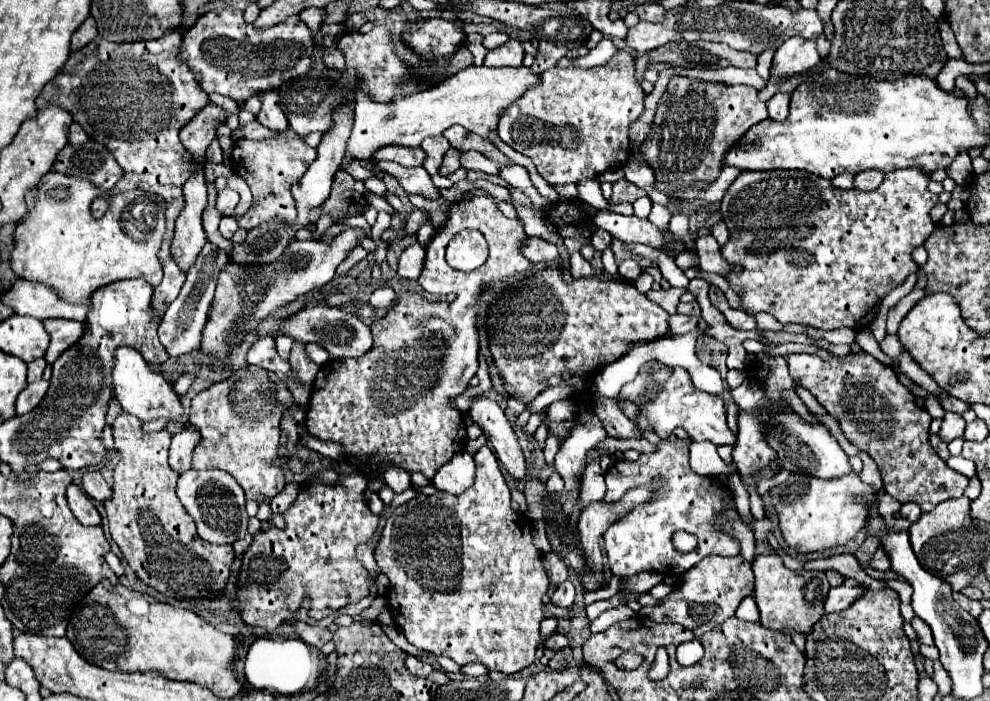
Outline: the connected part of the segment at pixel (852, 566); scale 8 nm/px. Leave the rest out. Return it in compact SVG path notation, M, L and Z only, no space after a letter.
M840 554L828 558L807 561L803 570L827 571L834 569L846 578L854 578L860 585L872 591L879 591L887 587L884 580L877 580L870 577L860 566L854 555Z

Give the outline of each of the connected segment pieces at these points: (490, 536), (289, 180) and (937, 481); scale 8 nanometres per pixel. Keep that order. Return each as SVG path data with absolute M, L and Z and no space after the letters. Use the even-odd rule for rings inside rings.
M482 447L476 455L476 479L474 485L464 491L462 495L450 495L444 491L436 491L434 495L426 497L426 495L418 495L414 499L410 499L408 503L396 507L392 511L392 515L386 519L386 525L382 529L382 537L376 545L376 563L380 567L380 571L390 579L390 587L388 587L388 609L396 621L396 625L402 629L402 633L406 635L406 639L430 653L430 655L438 655L438 657L450 657L452 661L456 661L458 665L466 665L466 663L482 663L492 671L502 671L506 675L512 675L516 671L522 671L524 667L534 663L534 653L540 641L540 623L546 619L544 617L544 603L542 597L548 593L550 587L550 577L542 565L542 553L536 549L534 541L532 541L532 525L526 519L526 515L516 513L510 507L510 489L504 481L504 475L500 471L500 463L494 457L494 453L488 447Z
M286 129L276 137L262 139L262 141L245 138L236 141L232 159L234 171L248 183L256 201L256 205L248 209L248 213L238 221L238 225L244 229L252 229L274 217L280 217L284 221L294 221L296 207L294 207L294 197L290 193L290 187L302 179L308 165L316 159L316 149L306 145L302 135Z
M794 353L788 357L788 367L790 377L808 389L840 423L846 439L878 463L888 495L900 503L914 501L922 507L922 511L932 511L938 503L964 493L968 477L950 469L946 461L936 455L928 441L932 417L914 403L914 395L898 381L890 367L866 353L850 353L846 359L828 361L822 361L818 355Z

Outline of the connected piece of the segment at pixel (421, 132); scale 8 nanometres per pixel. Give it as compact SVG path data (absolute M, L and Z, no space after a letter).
M470 65L456 75L444 79L430 91L414 93L402 99L392 101L390 105L380 105L368 99L368 95L360 93L354 109L354 125L346 145L346 161L352 159L372 159L374 151L386 145L400 147L420 147L422 139L428 135L442 135L448 127L460 123L468 131L488 137L488 131L498 125L502 111L518 99L526 89L530 89L538 81L528 67L476 67Z

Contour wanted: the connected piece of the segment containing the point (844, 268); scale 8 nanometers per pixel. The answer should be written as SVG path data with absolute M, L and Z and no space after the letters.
M908 167L908 169L896 169L886 173L882 185L874 191L858 191L858 189L838 189L834 187L828 179L818 177L814 173L806 173L806 171L764 171L764 173L740 173L734 183L726 189L724 199L722 199L722 219L728 225L730 231L730 241L720 249L722 257L730 263L732 273L726 277L732 285L732 289L740 295L742 299L742 307L746 313L754 315L760 311L766 311L770 315L774 315L780 323L806 323L812 325L816 329L842 329L842 327L850 327L850 329L864 329L868 327L876 315L878 315L878 307L882 297L894 289L896 285L900 285L908 275L918 271L918 265L912 259L912 249L922 245L930 233L934 231L934 221L930 219L930 209L938 203L938 195L928 191L928 183L930 177L926 171L922 171L920 167Z

